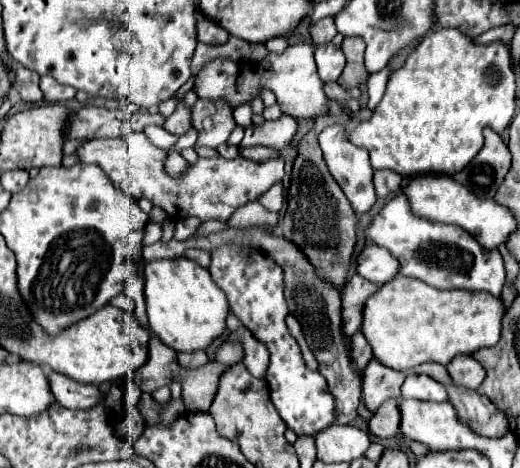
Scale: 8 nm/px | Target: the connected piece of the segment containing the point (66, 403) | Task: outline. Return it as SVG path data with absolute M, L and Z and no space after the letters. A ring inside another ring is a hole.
M52 373L48 379L54 399L66 409L92 409L104 397L104 393L96 385L76 383L74 379L60 373Z

